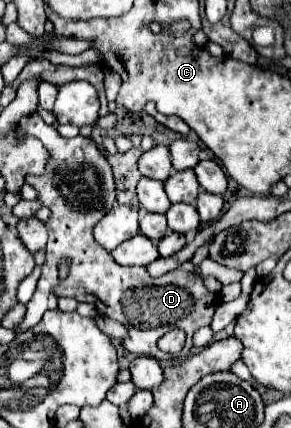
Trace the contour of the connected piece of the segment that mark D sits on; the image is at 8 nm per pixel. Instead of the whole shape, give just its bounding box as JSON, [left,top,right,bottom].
[17,110,219,360]

